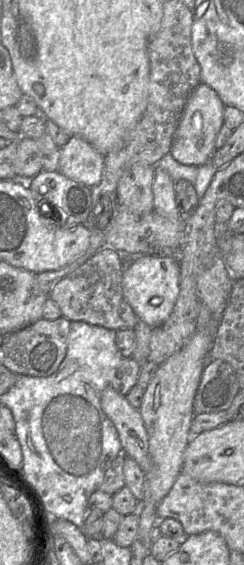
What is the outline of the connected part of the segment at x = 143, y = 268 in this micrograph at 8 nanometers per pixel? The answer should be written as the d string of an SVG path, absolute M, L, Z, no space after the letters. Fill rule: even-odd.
M136 256L123 271L122 290L138 319L155 328L169 318L176 304L180 291L180 264L170 256Z

